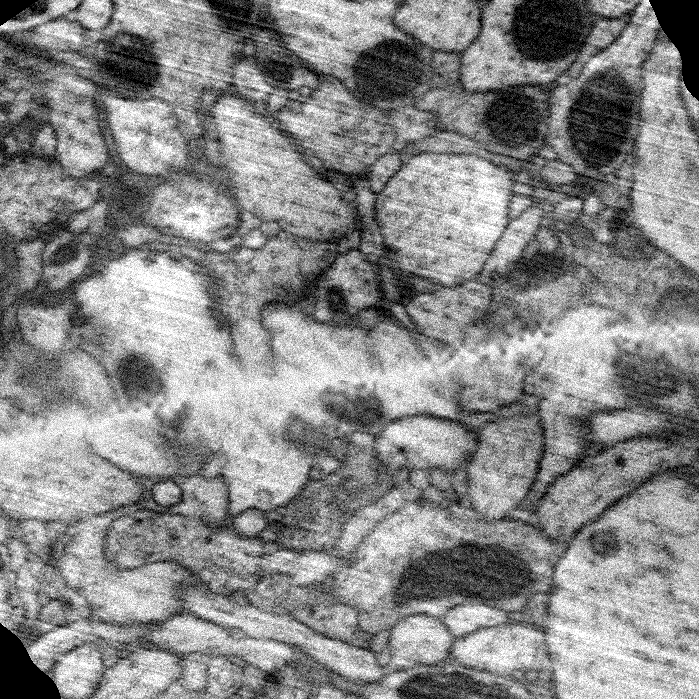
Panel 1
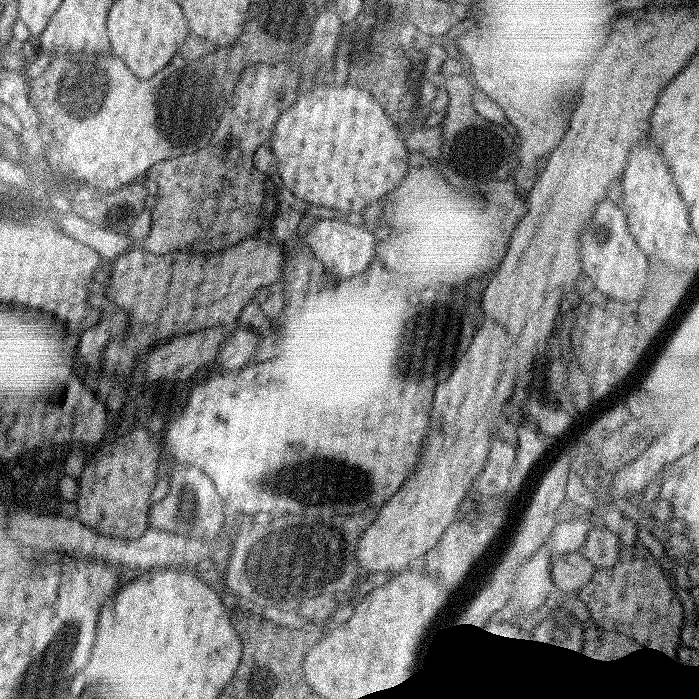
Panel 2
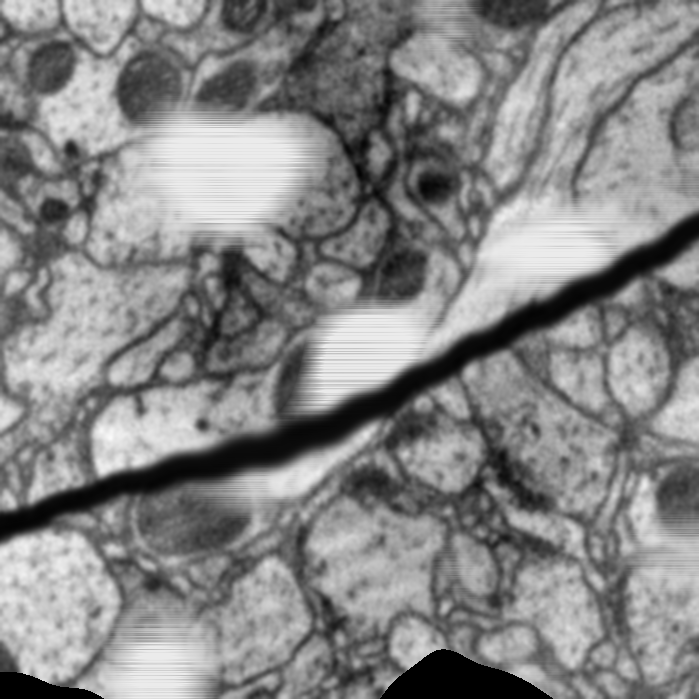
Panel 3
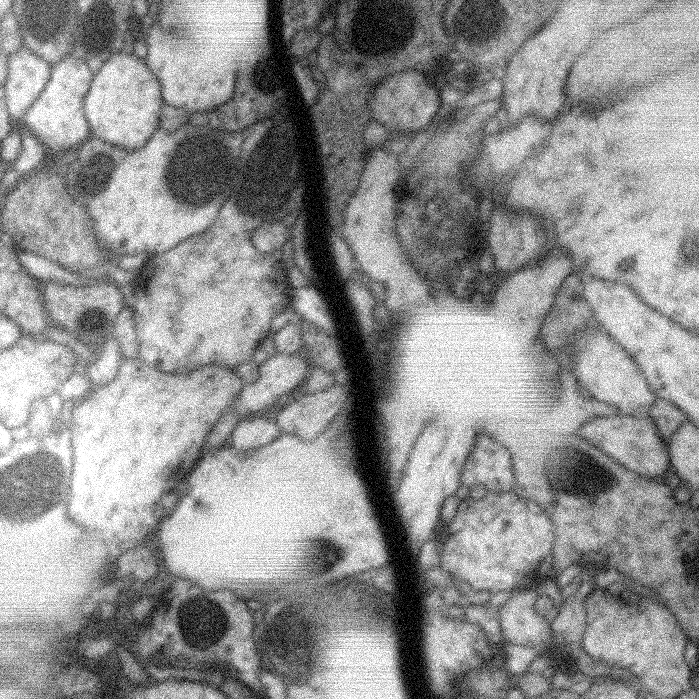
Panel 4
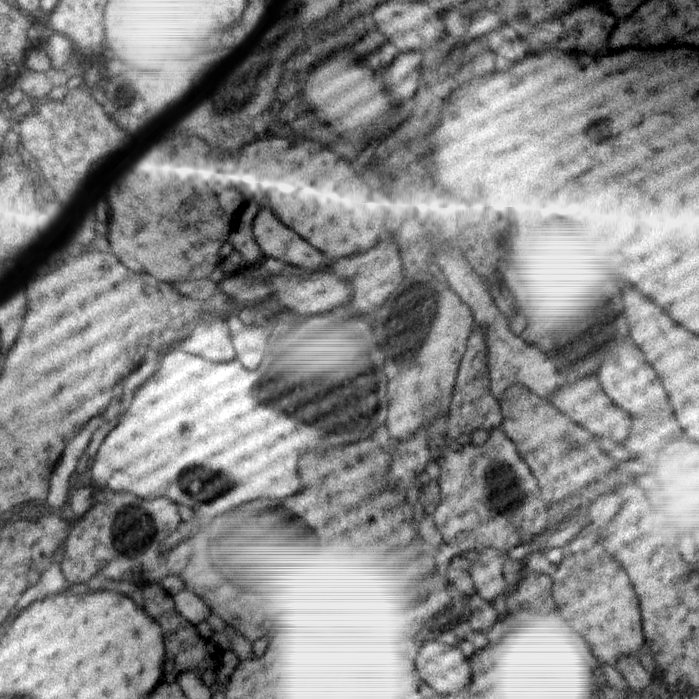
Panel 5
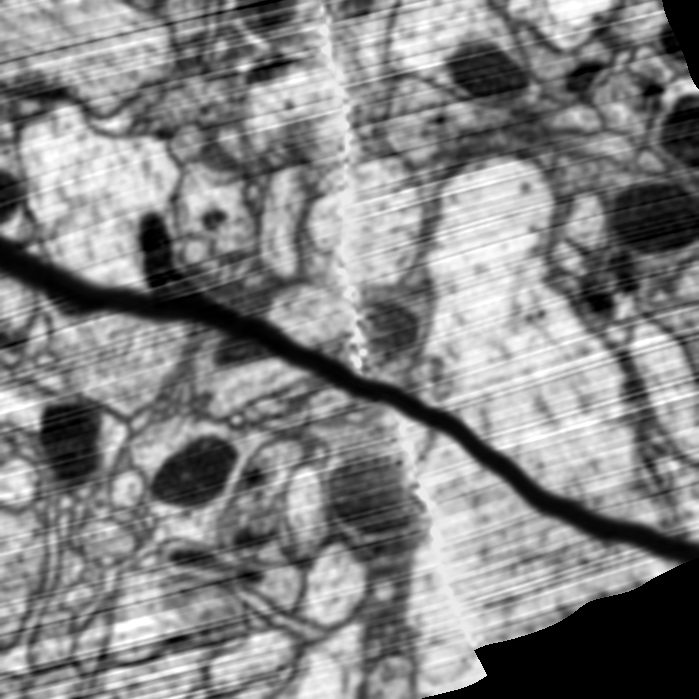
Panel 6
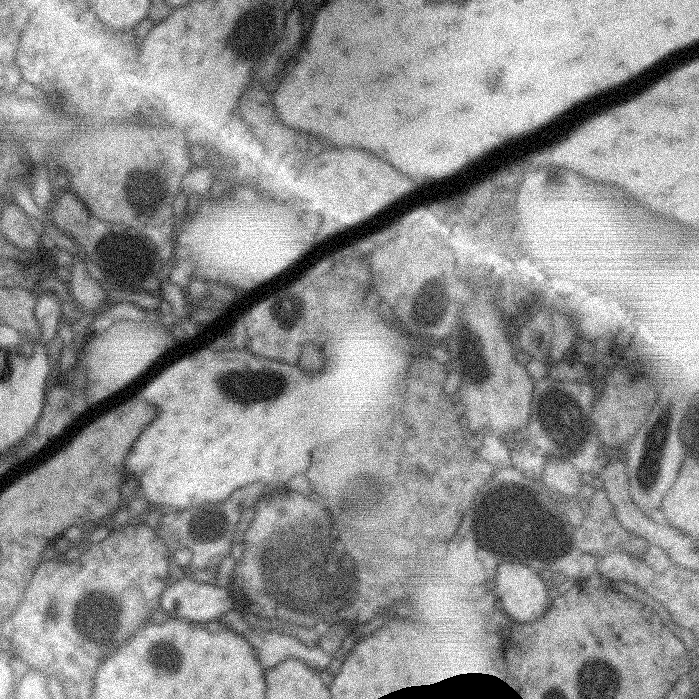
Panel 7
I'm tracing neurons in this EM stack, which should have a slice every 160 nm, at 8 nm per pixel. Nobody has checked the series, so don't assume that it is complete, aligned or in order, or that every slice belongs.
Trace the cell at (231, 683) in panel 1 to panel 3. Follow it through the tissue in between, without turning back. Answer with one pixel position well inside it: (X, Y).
(508, 556)

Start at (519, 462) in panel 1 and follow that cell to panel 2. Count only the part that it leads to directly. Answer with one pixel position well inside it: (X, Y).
(611, 258)

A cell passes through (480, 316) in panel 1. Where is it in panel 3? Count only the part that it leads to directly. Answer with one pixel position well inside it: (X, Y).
(360, 246)

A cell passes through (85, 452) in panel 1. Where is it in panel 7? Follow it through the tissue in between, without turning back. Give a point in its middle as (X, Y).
(389, 684)

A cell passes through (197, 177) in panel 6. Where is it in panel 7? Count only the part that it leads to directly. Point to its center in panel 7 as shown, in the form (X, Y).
(282, 314)

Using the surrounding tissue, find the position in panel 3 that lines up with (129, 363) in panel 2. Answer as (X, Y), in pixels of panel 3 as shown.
(65, 361)

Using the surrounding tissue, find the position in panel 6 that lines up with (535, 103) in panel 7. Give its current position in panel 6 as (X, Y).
(505, 380)

